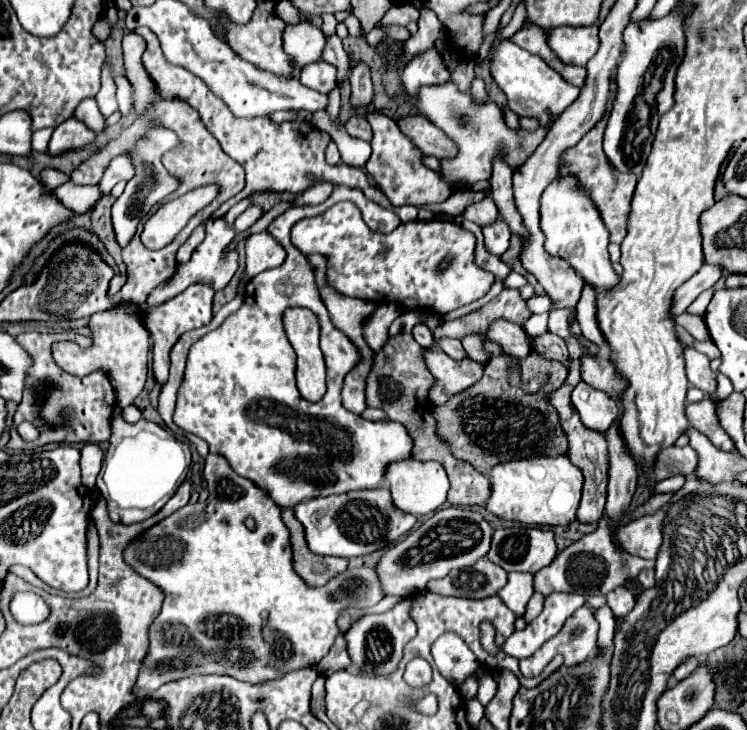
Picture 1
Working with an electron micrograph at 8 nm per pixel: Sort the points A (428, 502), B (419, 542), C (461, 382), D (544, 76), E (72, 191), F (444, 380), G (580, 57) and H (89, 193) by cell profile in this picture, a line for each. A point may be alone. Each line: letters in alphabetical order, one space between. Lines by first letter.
A
B
C F
D
E H
G

